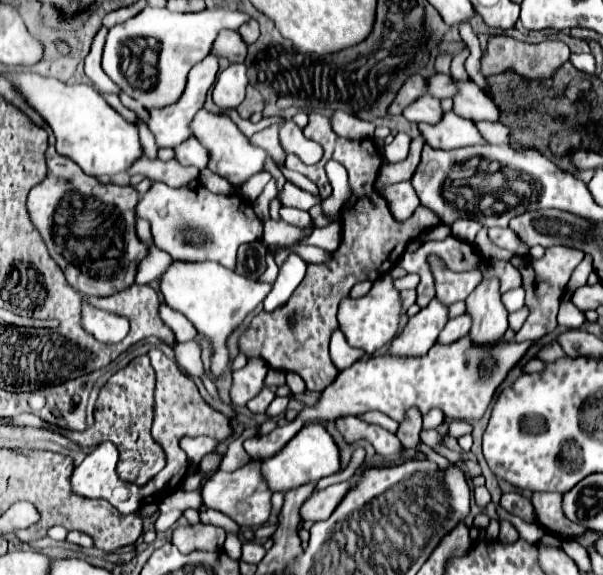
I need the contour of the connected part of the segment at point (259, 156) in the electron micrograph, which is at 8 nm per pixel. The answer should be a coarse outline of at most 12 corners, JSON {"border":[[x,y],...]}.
{"border":[[197,111],[189,125],[209,151],[209,169],[231,185],[263,171],[229,115]]}

